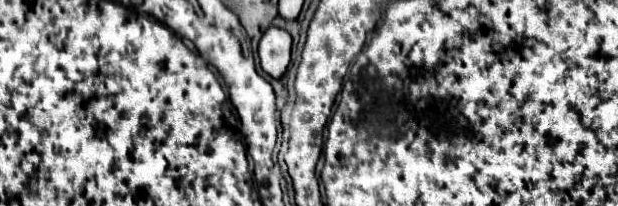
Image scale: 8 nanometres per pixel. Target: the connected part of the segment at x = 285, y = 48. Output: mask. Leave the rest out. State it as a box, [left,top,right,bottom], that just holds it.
[259,28,291,78]

